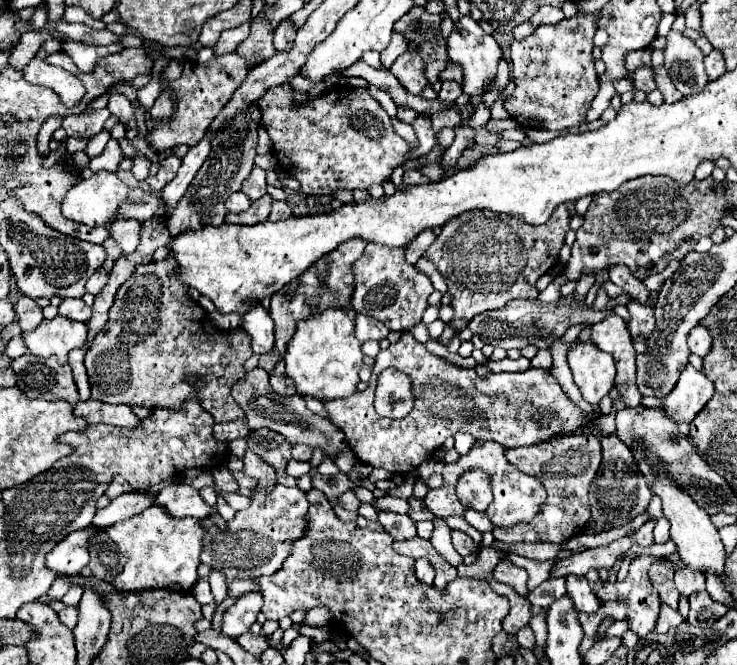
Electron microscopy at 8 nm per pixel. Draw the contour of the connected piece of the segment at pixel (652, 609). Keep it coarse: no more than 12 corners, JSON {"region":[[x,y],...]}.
{"region":[[656,556],[630,562],[622,582],[604,582],[602,602],[628,602],[630,628],[644,638],[660,612],[648,578]]}

